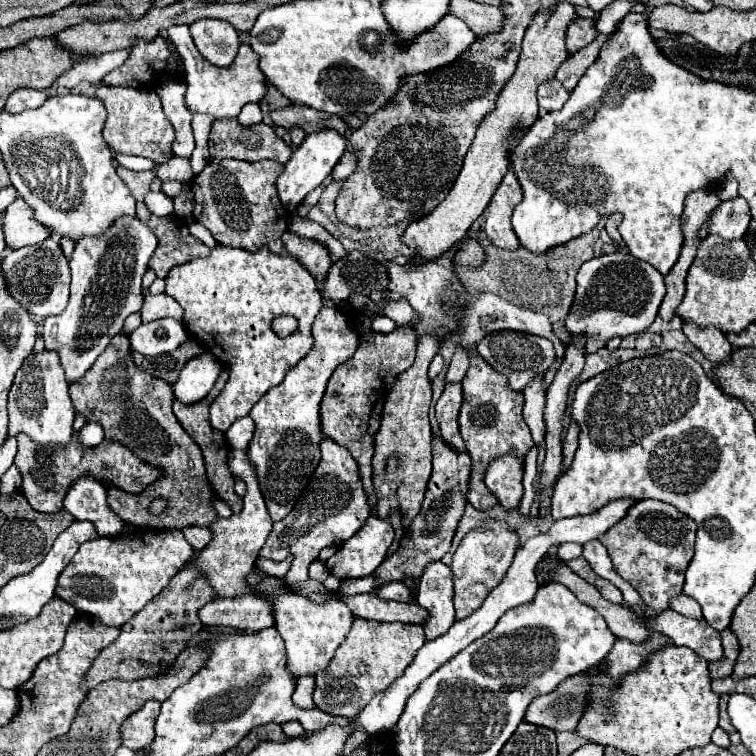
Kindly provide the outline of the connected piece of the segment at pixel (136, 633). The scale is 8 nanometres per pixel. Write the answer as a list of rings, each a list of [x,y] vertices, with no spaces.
[[[192,564],[182,568],[182,572],[178,572],[172,582],[150,604],[146,604],[146,608],[142,608],[142,612],[122,626],[120,636],[98,654],[98,658],[86,670],[80,688],[90,692],[110,678],[142,680],[146,676],[160,674],[162,666],[174,662],[186,648],[186,640],[190,640],[190,636],[200,628],[202,622],[198,620],[198,610],[212,598],[214,594],[198,570]]]

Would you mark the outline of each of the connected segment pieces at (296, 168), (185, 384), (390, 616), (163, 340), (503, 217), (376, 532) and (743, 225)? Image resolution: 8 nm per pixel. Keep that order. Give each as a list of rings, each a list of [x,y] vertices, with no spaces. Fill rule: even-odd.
[[[322,130],[322,132],[310,132],[306,134],[304,142],[292,152],[292,158],[286,162],[284,172],[276,180],[276,188],[280,194],[280,200],[286,202],[288,210],[294,210],[308,192],[312,192],[316,186],[324,182],[324,178],[332,172],[334,164],[346,150],[346,136],[334,130]]]
[[[206,350],[202,352],[202,356],[194,356],[194,360],[188,360],[186,368],[182,368],[178,380],[172,384],[176,400],[184,404],[202,400],[212,390],[220,370],[222,364]]]
[[[374,592],[368,594],[356,594],[356,596],[348,596],[346,598],[348,608],[360,616],[360,618],[370,618],[370,620],[378,620],[378,622],[406,622],[406,624],[424,624],[426,616],[430,616],[426,612],[426,608],[418,606],[418,604],[406,604],[406,602],[386,602],[380,600]]]
[[[174,318],[156,320],[140,324],[128,338],[134,352],[144,356],[158,356],[178,348],[186,340],[186,328]]]
[[[510,170],[506,172],[500,186],[496,188],[486,208],[486,218],[484,218],[484,232],[496,248],[514,252],[520,246],[510,224],[512,210],[516,204],[520,204],[520,200],[522,200],[522,186],[518,178],[514,176],[514,172]]]
[[[372,514],[360,532],[346,540],[336,554],[326,560],[326,568],[338,580],[364,578],[382,564],[392,540],[394,528]]]
[[[734,198],[720,202],[720,206],[710,216],[710,234],[718,234],[726,240],[738,240],[746,234],[750,224],[750,208],[744,198]]]

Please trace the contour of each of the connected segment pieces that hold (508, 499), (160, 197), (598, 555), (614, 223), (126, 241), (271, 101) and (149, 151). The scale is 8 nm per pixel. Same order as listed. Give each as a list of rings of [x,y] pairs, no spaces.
[[[506,456],[506,470],[504,470],[504,460],[498,458],[490,464],[486,472],[486,486],[498,496],[498,502],[504,508],[514,508],[518,506],[524,494],[523,475],[524,458],[516,456]]]
[[[150,191],[145,197],[145,203],[151,212],[157,216],[175,215],[172,198],[166,196],[161,191]]]
[[[597,539],[587,542],[583,545],[582,556],[589,562],[592,570],[598,576],[610,580],[612,584],[616,584],[618,588],[622,588],[622,592],[626,592],[626,582],[614,572],[610,556],[602,543]]]
[[[610,214],[608,216],[608,222],[606,222],[606,232],[608,232],[608,236],[614,240],[614,242],[618,242],[618,244],[622,244],[624,240],[622,240],[622,236],[618,234],[618,224],[620,224],[620,220],[622,220],[622,214]]]
[[[120,218],[102,236],[80,238],[76,242],[76,248],[74,248],[74,254],[70,260],[70,268],[72,268],[70,302],[62,314],[44,318],[44,330],[42,330],[44,348],[50,352],[58,352],[58,358],[66,372],[68,384],[78,382],[88,372],[88,368],[92,368],[92,364],[106,350],[110,340],[122,332],[122,322],[126,320],[126,316],[130,316],[132,312],[138,312],[142,308],[144,294],[142,294],[140,280],[142,280],[144,270],[148,268],[148,258],[152,256],[156,244],[158,244],[158,240],[156,240],[154,232],[150,228],[146,228],[138,218]]]
[[[266,84],[266,96],[264,96],[264,100],[260,102],[262,112],[272,112],[272,110],[284,108],[284,106],[288,106],[288,104],[290,104],[290,100],[286,100],[286,96],[282,96],[272,84]]]
[[[98,86],[96,98],[104,104],[108,118],[102,130],[106,144],[118,154],[132,154],[144,156],[154,160],[156,164],[166,162],[172,156],[172,142],[174,142],[174,128],[166,120],[160,98],[156,92],[142,92],[134,88],[116,88],[116,86]]]

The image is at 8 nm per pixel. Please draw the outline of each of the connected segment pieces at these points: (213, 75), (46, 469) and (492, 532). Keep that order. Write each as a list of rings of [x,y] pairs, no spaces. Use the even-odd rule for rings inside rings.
[[[170,26],[168,36],[184,60],[184,68],[186,68],[184,80],[188,86],[184,100],[192,114],[208,114],[214,118],[236,118],[244,104],[262,100],[266,80],[264,80],[262,70],[258,68],[258,56],[252,52],[248,44],[240,44],[234,64],[230,64],[228,68],[214,68],[196,50],[188,26]]]
[[[18,434],[16,440],[18,440],[18,454],[14,458],[14,464],[22,472],[22,494],[26,496],[30,506],[40,512],[62,510],[62,498],[66,494],[66,488],[82,474],[92,474],[104,484],[118,484],[118,488],[126,492],[142,492],[148,484],[152,484],[156,478],[162,476],[162,470],[138,460],[128,448],[110,440],[104,440],[94,448],[82,448],[74,434],[68,446],[64,448],[56,446],[56,460],[52,458],[54,456],[52,450],[38,446],[26,434]]]
[[[486,522],[484,526],[472,530],[464,540],[460,542],[458,550],[454,552],[452,560],[452,574],[454,574],[454,608],[456,608],[456,620],[462,620],[470,616],[494,590],[502,578],[506,576],[514,554],[518,550],[518,536],[512,532],[504,522]]]

